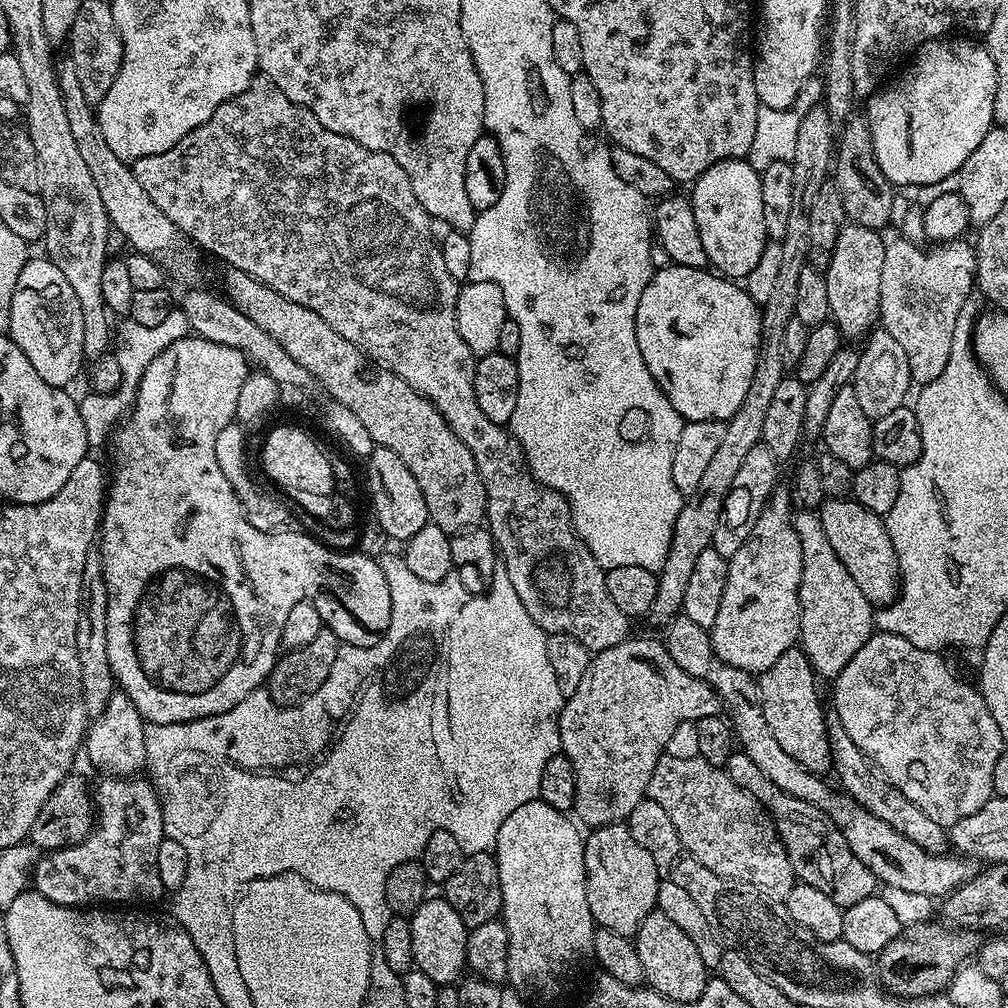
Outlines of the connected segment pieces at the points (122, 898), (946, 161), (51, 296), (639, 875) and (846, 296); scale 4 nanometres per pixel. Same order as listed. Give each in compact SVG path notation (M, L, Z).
M105 775L101 780L104 781L97 788L95 785L94 788L94 827L92 831L88 833L86 839L74 846L58 848L54 852L41 855L41 860L37 864L35 861L34 867L30 872L31 887L35 891L41 892L46 898L50 898L50 902L64 904L67 908L77 906L144 906L140 904L152 904L159 896L163 897L165 895L162 878L158 878L158 846L166 839L158 794L155 788L153 788L151 780L147 778L125 778L122 776Z
M933 38L923 41L911 57L912 65L900 77L897 75L887 86L867 97L866 115L874 142L874 154L878 158L878 166L894 186L917 188L938 182L959 171L966 158L970 158L970 154L978 150L978 142L982 142L982 138L986 138L986 134L994 126L994 58L990 58L983 43L975 44L972 41L975 39L952 39L956 38Z
M30 258L18 274L18 286L10 306L7 335L30 358L30 366L38 370L42 382L52 388L69 387L68 383L85 367L86 345L82 338L82 306L74 295L62 270L46 258Z
M624 822L591 829L583 837L583 842L586 902L590 902L593 921L599 927L614 930L614 934L635 937L642 918L656 907L661 878L654 866L654 858L650 858L650 853L634 842L634 834L630 834Z
M845 223L844 228L838 234L838 242L834 242L832 257L828 267L823 269L826 282L827 297L829 298L829 310L831 323L836 325L841 337L845 341L863 341L868 333L877 327L880 319L880 291L882 290L882 262L886 240L880 237L881 233L874 228L867 228L861 224Z

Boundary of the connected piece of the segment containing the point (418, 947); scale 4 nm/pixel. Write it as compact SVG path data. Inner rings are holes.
M443 898L424 899L418 910L412 913L412 941L414 942L414 964L419 972L426 974L438 986L441 984L456 984L461 979L460 971L466 968L470 960L468 936L470 929L464 925L462 918L458 918L458 910L450 906L450 902Z

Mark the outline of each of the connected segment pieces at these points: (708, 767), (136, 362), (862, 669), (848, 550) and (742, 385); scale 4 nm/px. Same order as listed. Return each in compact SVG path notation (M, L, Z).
M665 754L661 756L658 766L654 766L654 774L650 774L646 796L658 802L658 806L670 814L670 822L674 822L674 830L678 830L682 846L691 856L698 858L706 870L714 870L714 874L725 876L727 880L752 884L765 893L787 894L798 883L784 844L776 833L776 822L772 815L753 796L746 794L742 786L737 786L724 768L706 762L700 755L694 758L670 758Z
M174 310L158 326L138 326L138 322L130 319L125 319L121 324L124 325L114 332L114 354L118 358L118 367L122 370L120 387L111 394L89 391L88 396L79 397L78 400L82 426L88 439L88 447L92 450L96 450L103 440L105 443L117 425L132 411L132 405L136 402L136 387L140 384L142 374L146 374L146 366L150 366L150 362L154 362L154 358L158 358L158 354L162 354L166 346L178 342L190 332L187 316L181 310Z
M877 631L835 676L832 700L836 703L834 714L842 726L846 726L846 734L854 738L854 746L858 746L858 750L862 750L914 806L951 830L954 822L978 814L978 810L992 799L994 764L1006 749L1006 741L979 687L972 685L971 688L966 681L959 680L940 656L943 655L939 651L914 646L914 642L906 642L906 638L898 634Z
M828 498L820 505L818 515L822 522L822 530L826 530L826 538L830 538L830 546L834 546L834 554L846 570L850 570L850 578L858 585L858 590L866 594L873 606L887 606L898 595L898 577L900 568L896 564L894 542L890 540L888 527L878 514L866 510L858 501L851 498Z
M669 263L667 266L660 266L652 273L652 280L642 290L642 298L638 302L638 314L636 315L636 337L638 338L638 350L642 350L642 358L658 386L670 398L670 406L678 410L678 414L684 421L693 420L702 422L703 420L723 420L728 421L742 406L742 398L746 398L746 390L750 390L750 378L754 378L754 366L756 365L756 353L760 351L760 310L761 305L755 304L750 298L750 294L739 283L725 278L707 267L691 268L681 264Z

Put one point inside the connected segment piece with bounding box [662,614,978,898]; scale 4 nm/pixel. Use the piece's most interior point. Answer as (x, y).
(895, 860)

